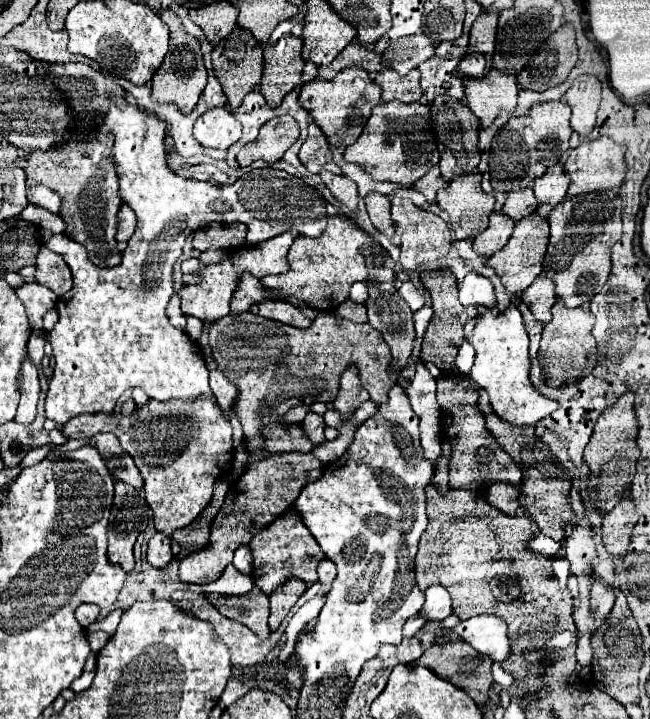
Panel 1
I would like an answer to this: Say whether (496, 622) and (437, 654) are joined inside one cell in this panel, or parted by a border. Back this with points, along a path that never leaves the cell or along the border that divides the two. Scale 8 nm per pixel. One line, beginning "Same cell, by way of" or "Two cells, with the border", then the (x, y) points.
Two cells, with the border (456, 638), (473, 647), (478, 653), (487, 655), (493, 662)

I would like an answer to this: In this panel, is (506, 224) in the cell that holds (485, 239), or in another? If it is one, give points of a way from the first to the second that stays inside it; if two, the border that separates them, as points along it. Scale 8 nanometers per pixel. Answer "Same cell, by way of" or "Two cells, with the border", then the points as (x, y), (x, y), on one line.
Same cell, by way of (496, 233)

